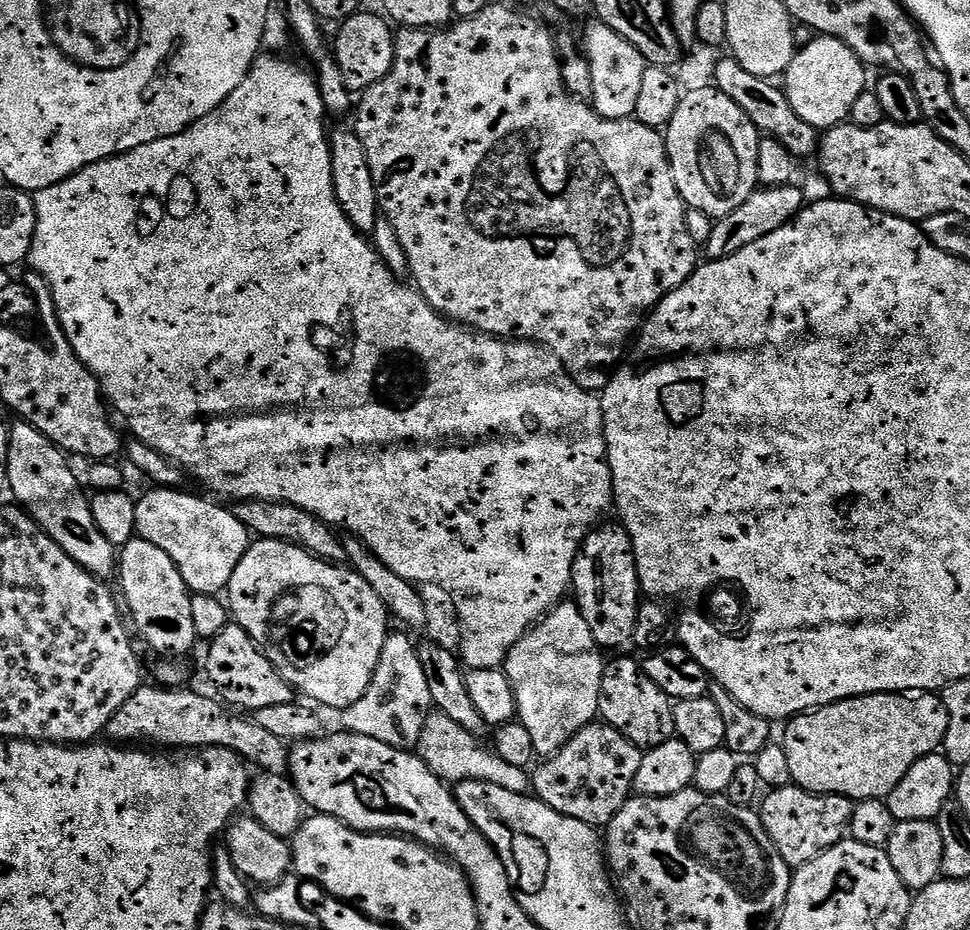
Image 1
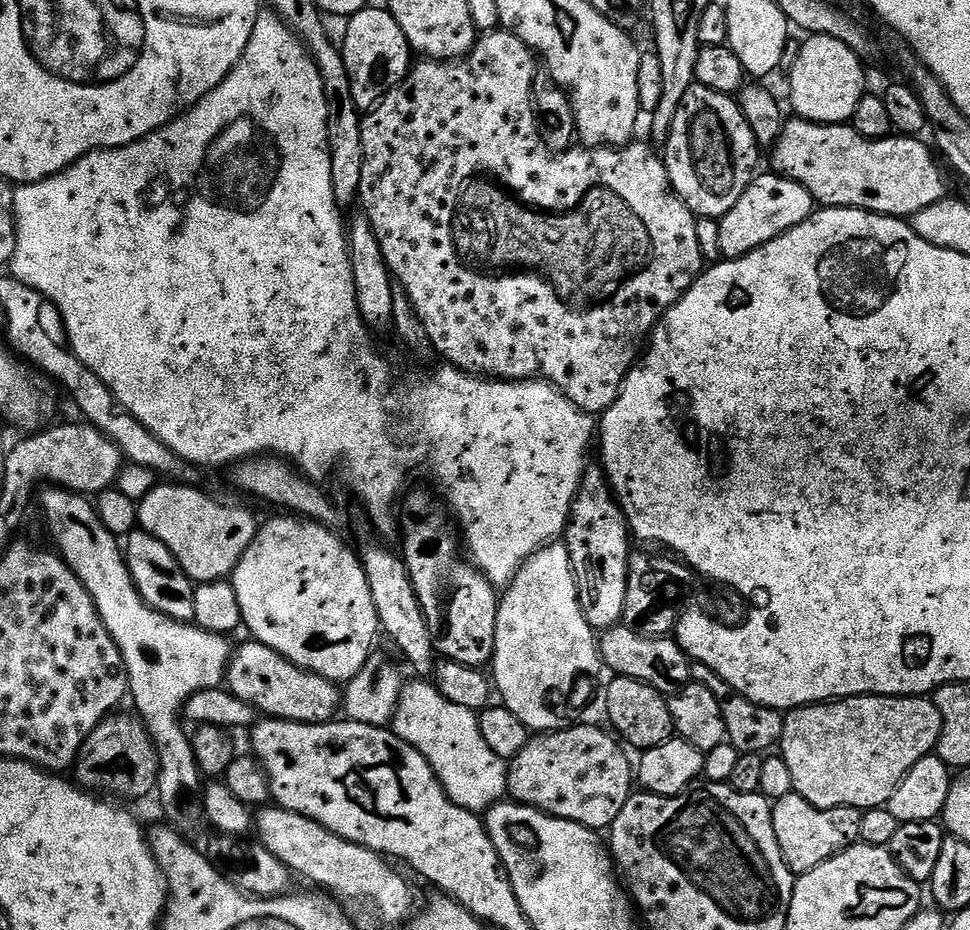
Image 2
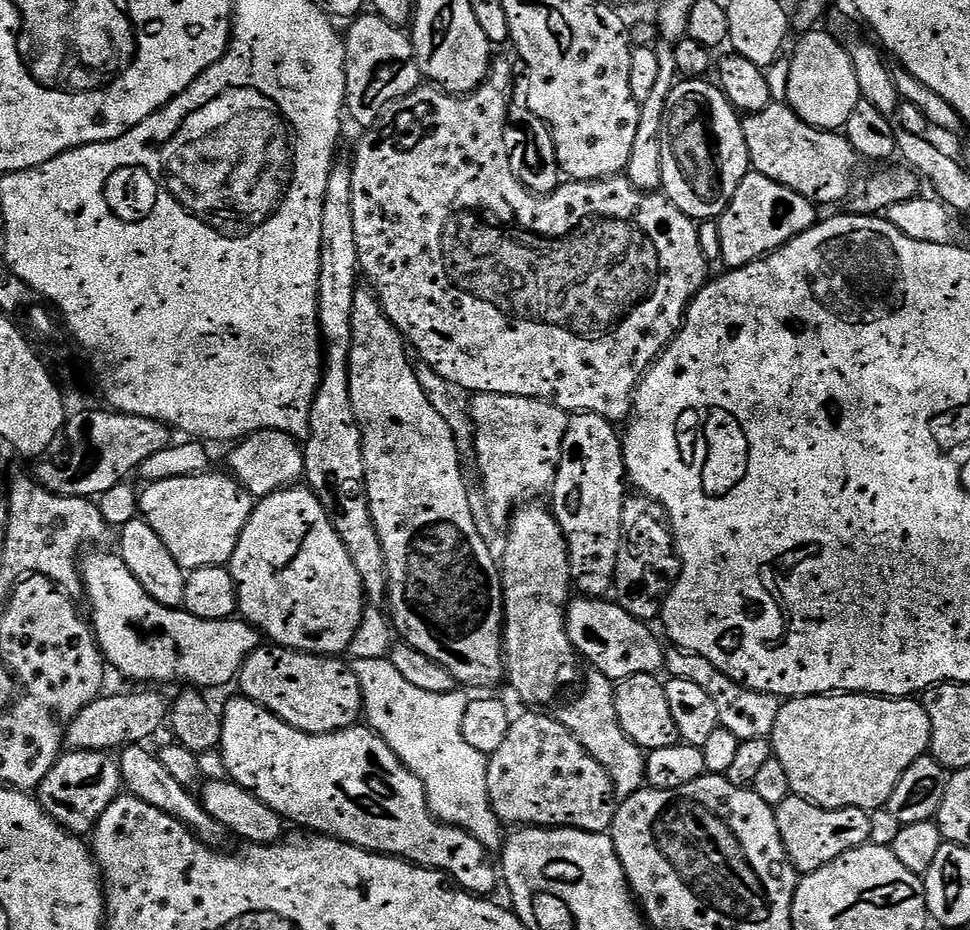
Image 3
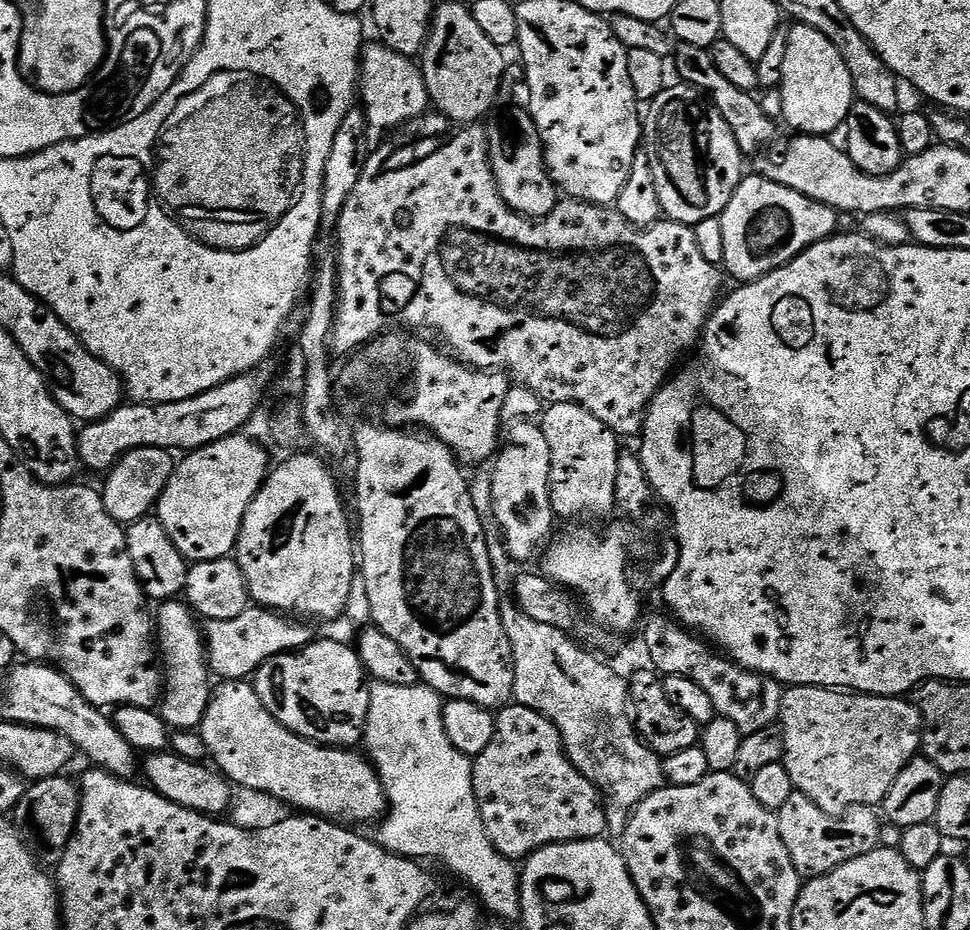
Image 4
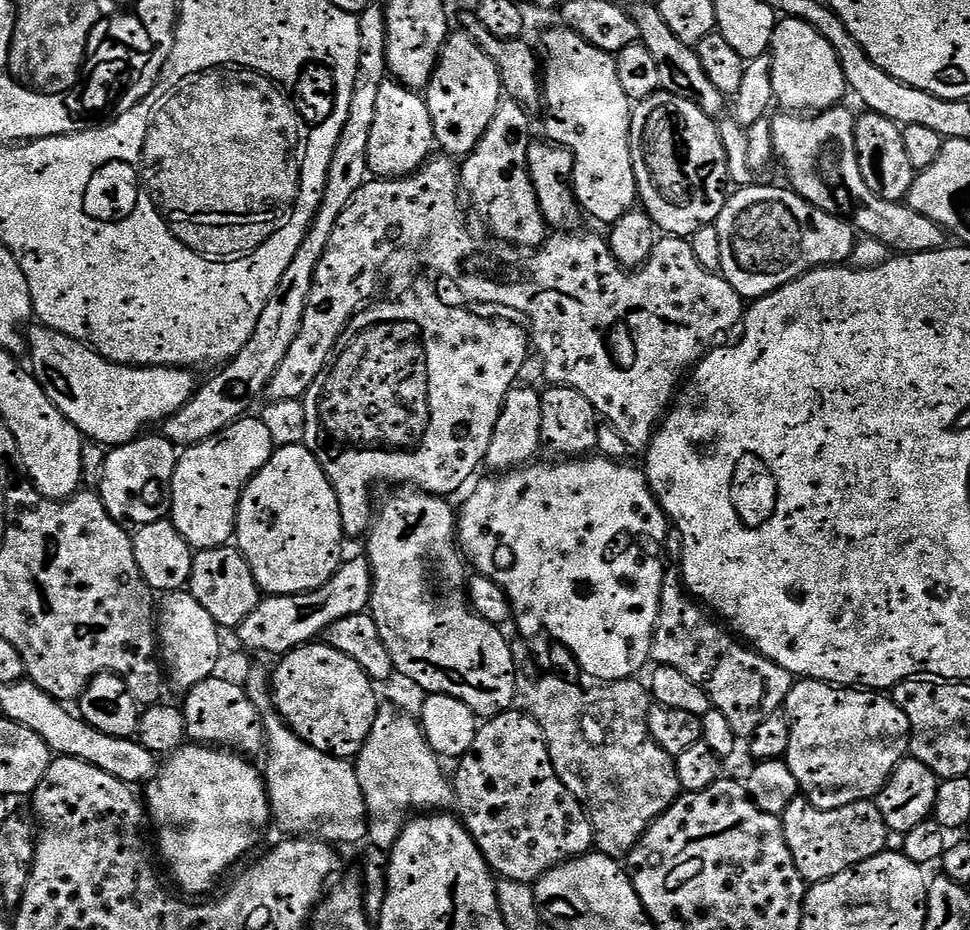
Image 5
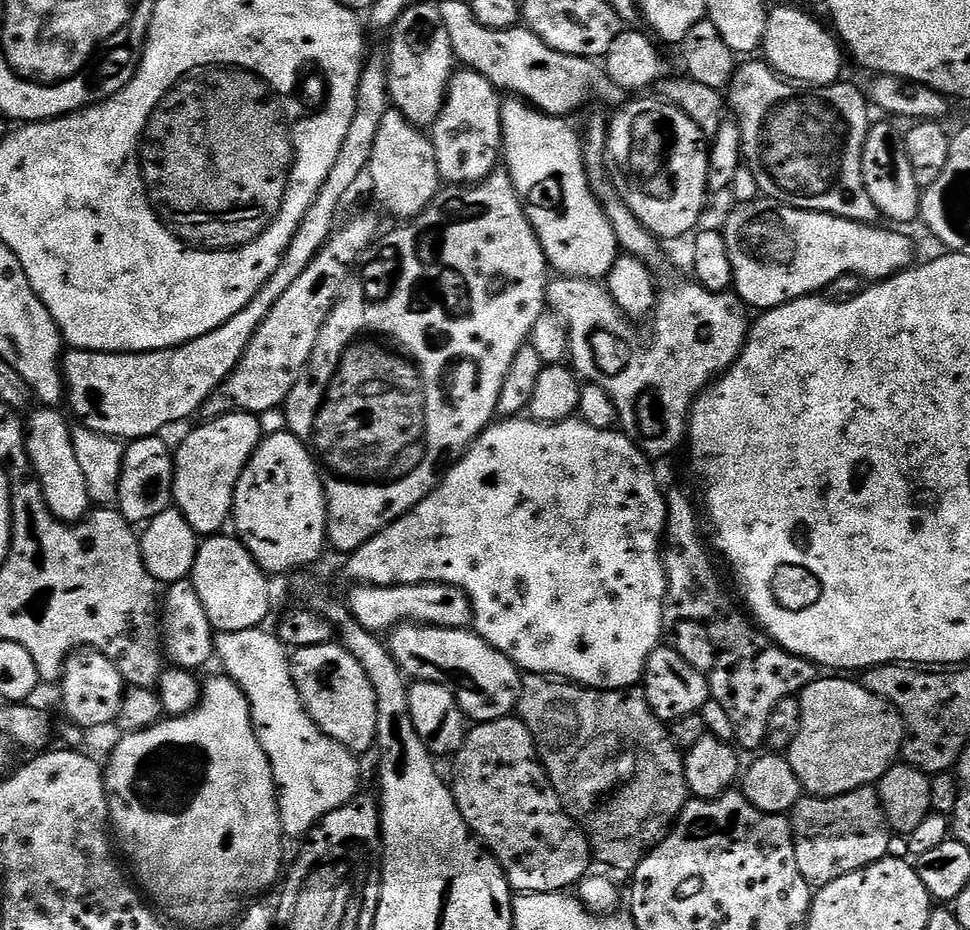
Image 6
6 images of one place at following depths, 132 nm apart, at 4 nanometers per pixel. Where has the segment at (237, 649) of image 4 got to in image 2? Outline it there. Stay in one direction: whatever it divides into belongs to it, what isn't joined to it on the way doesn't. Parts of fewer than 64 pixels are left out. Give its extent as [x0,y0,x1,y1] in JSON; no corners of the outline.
[39,486,234,838]

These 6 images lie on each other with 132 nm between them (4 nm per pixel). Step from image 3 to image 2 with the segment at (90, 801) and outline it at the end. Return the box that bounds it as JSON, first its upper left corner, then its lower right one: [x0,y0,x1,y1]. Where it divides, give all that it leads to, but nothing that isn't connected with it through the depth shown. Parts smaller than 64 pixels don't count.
[74,714,160,802]

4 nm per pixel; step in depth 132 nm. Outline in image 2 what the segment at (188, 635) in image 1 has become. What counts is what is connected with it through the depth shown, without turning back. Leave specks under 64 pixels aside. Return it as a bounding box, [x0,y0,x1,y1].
[126,530,194,621]

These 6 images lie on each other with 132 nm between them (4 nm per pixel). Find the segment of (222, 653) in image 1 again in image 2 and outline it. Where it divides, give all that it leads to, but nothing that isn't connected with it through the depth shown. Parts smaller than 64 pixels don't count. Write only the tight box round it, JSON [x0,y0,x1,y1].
[227,643,342,724]

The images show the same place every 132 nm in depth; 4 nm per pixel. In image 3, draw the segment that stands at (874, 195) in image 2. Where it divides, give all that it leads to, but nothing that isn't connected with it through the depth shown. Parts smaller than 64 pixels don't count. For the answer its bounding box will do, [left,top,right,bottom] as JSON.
[742,103,858,206]

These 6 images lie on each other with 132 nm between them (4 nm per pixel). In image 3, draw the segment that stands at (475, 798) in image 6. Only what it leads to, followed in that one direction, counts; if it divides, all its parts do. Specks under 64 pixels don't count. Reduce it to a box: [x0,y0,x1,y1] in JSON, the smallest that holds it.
[488,710,618,833]

